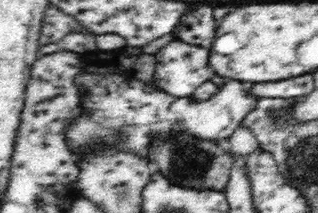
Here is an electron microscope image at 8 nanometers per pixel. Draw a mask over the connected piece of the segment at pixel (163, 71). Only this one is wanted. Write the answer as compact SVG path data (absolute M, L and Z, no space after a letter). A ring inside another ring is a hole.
M174 38L153 55L156 59L156 89L172 97L190 97L213 77L208 68L206 48Z

